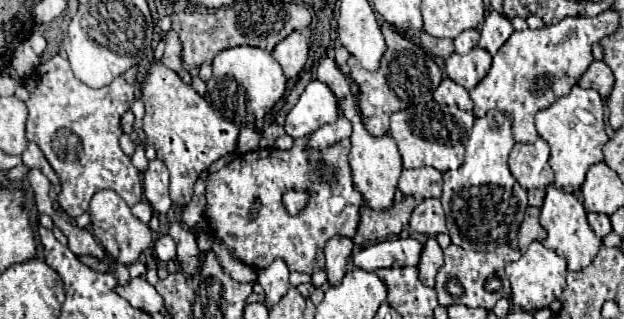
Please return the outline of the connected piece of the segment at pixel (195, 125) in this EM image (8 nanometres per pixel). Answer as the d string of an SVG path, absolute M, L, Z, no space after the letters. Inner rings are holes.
M161 62L151 66L147 84L143 88L145 118L143 132L147 144L157 152L157 158L165 162L171 184L169 196L175 206L185 206L193 198L193 184L201 172L205 172L215 160L235 152L239 128L225 120L201 94L197 94L189 84L185 84L173 70L165 68Z

